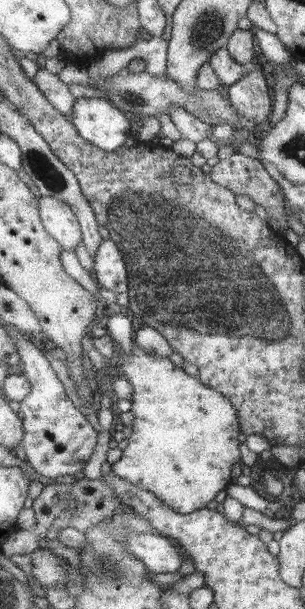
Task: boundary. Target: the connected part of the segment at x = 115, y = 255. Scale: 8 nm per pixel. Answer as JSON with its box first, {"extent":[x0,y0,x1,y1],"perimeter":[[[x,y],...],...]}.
{"extent":[94,240,129,293],"perimeter":[[[104,240],[94,259],[94,272],[99,288],[117,293],[129,292],[129,271],[125,257],[114,240]]]}

